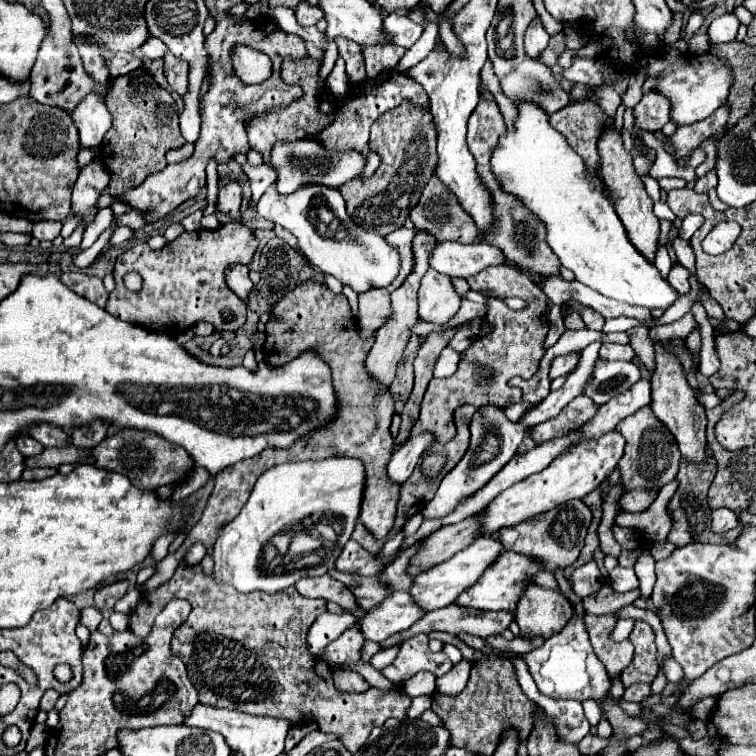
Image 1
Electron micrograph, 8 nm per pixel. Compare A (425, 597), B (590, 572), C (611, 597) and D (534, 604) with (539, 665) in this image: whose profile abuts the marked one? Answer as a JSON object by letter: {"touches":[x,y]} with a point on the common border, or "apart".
{"A":"apart","B":{"touches":[576,593]},"C":{"touches":[583,605]},"D":{"touches":[567,618]}}

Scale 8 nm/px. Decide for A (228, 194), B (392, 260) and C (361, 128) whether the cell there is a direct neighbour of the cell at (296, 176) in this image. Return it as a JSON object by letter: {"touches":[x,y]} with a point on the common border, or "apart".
{"A":"apart","B":{"touches":[303,185]},"C":{"touches":[325,147]}}

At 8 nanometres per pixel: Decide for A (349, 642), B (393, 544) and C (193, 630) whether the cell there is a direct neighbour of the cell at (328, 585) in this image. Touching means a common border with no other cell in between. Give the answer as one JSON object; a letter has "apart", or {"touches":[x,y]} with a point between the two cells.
{"A":"apart","B":"apart","C":{"touches":[307,596]}}

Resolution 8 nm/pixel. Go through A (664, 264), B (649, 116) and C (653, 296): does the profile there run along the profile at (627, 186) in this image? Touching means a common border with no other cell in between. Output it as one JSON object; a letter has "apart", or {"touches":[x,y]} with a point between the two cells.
{"A":{"touches":[655,252]},"B":"apart","C":{"touches":[627,234]}}

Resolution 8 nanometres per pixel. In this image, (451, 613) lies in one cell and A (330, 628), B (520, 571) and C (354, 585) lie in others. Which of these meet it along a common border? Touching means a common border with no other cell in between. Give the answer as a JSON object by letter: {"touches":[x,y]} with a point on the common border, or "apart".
{"A":"apart","B":{"touches":[482,609]},"C":"apart"}

